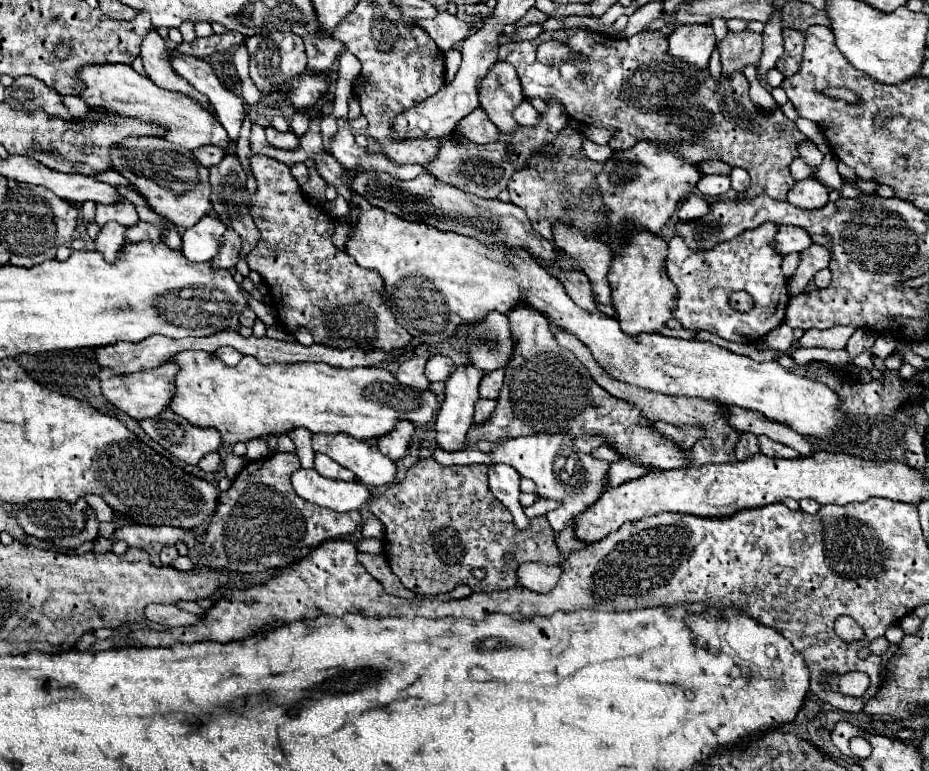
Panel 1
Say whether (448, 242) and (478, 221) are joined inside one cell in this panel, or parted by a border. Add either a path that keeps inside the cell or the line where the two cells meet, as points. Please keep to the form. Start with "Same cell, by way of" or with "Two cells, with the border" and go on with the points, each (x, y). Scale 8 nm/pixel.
Two cells, with the border (400, 217), (407, 221), (423, 222), (442, 230), (474, 237), (487, 245), (503, 242), (510, 248), (523, 248), (525, 250)

